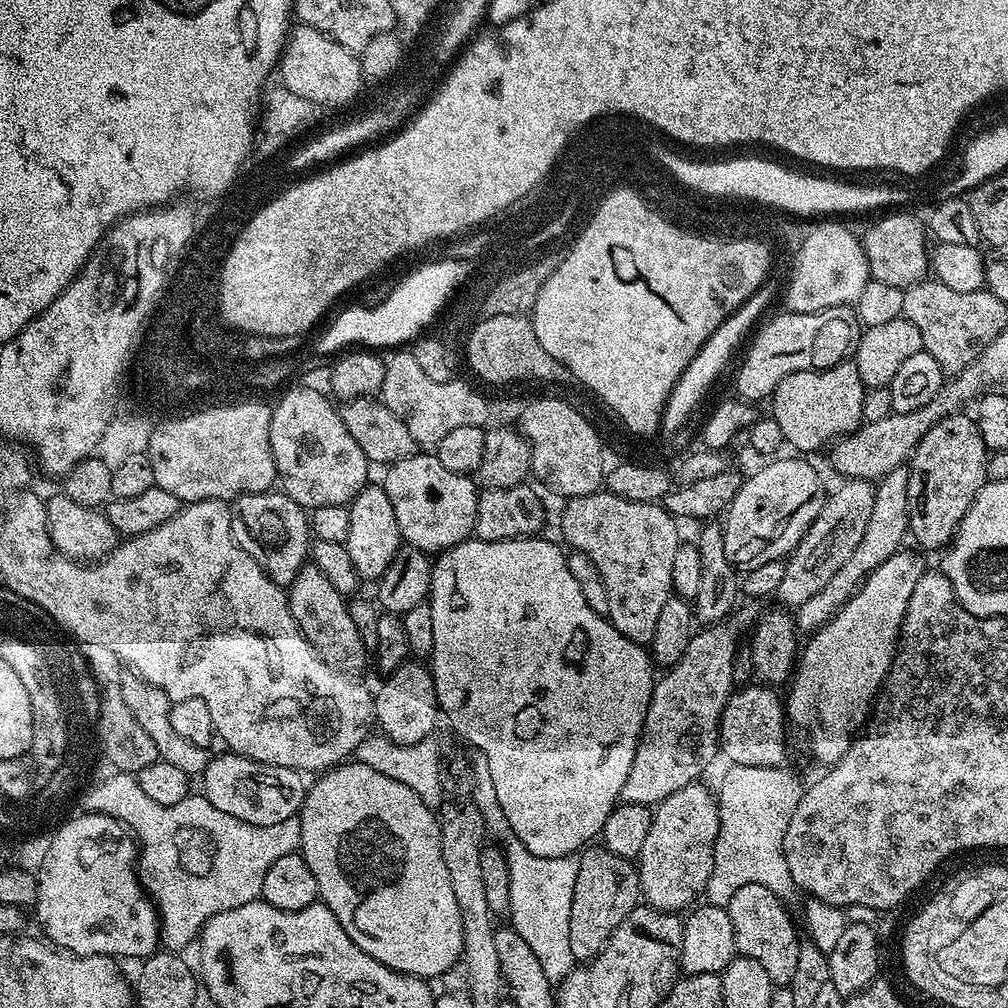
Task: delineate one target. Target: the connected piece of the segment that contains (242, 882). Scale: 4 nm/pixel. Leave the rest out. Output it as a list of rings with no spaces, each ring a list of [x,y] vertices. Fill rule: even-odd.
[[[121,772],[115,780],[120,784],[120,794],[94,794],[98,800],[96,806],[104,806],[105,810],[115,812],[116,820],[123,822],[134,833],[138,845],[138,875],[144,891],[156,905],[160,918],[160,938],[165,949],[184,950],[180,948],[186,947],[191,940],[193,943],[204,929],[205,922],[214,918],[214,914],[261,899],[266,870],[270,870],[282,854],[290,854],[300,847],[300,821],[296,816],[272,826],[256,826],[226,814],[219,803],[203,794],[189,794],[182,798],[182,802],[174,802],[174,806],[158,806],[158,802],[142,794],[142,786],[138,786],[133,773]]]

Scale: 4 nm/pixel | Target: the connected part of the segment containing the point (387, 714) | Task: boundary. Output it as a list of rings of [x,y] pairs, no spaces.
[[[405,662],[383,677],[384,685],[374,692],[374,724],[395,744],[417,744],[433,735],[438,721],[436,691],[432,673],[420,664]]]

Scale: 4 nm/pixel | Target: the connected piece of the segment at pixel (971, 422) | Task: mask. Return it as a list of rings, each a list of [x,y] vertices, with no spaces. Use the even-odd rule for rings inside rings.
[[[964,414],[942,417],[930,430],[926,430],[925,436],[907,461],[908,532],[911,539],[914,538],[921,544],[921,549],[940,550],[951,544],[966,510],[970,510],[974,498],[988,480],[988,447],[982,442],[982,434],[975,419],[971,415],[962,415]]]

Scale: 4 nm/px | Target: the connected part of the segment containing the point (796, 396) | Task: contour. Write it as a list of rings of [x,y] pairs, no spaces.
[[[845,362],[829,368],[814,368],[810,372],[792,372],[778,382],[770,397],[770,415],[778,422],[785,445],[808,454],[815,448],[831,445],[839,437],[861,426],[864,383],[858,378],[855,363]]]

